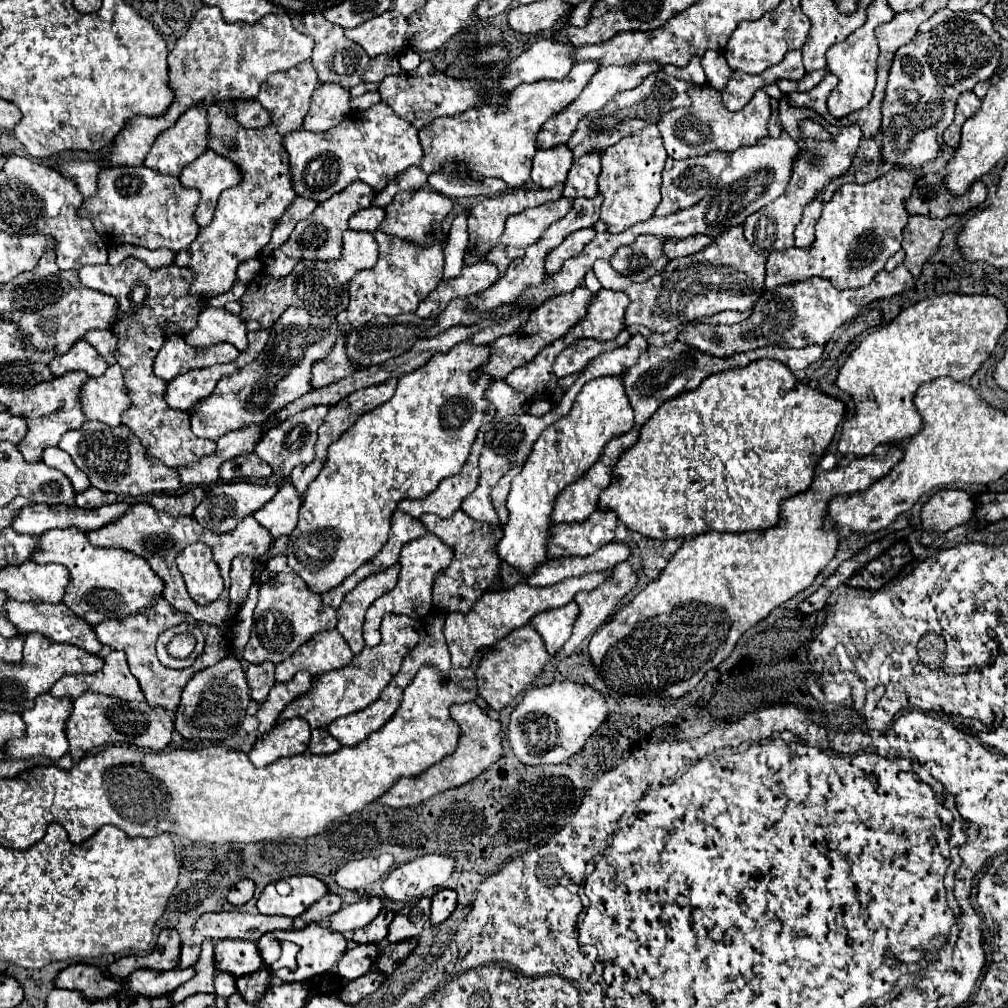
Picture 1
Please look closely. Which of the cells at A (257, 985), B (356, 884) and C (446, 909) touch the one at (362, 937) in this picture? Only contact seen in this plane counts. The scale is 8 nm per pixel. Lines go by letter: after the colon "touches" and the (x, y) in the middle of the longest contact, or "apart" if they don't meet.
A: apart
B: apart
C: apart

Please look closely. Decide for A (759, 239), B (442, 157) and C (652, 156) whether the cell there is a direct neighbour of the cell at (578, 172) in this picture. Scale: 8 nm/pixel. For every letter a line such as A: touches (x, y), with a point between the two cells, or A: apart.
A: apart
B: apart
C: touches (599, 173)

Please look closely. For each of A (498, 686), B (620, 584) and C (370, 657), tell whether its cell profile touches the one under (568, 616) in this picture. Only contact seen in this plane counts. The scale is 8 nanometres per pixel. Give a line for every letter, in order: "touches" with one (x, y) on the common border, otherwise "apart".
A: touches (541, 638)
B: touches (572, 627)
C: apart

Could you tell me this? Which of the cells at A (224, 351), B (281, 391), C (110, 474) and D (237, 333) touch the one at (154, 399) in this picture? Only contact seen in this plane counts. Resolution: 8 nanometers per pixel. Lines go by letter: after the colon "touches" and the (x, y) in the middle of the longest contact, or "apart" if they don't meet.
A: touches (155, 359)
B: touches (194, 434)
C: touches (145, 447)
D: touches (196, 319)

